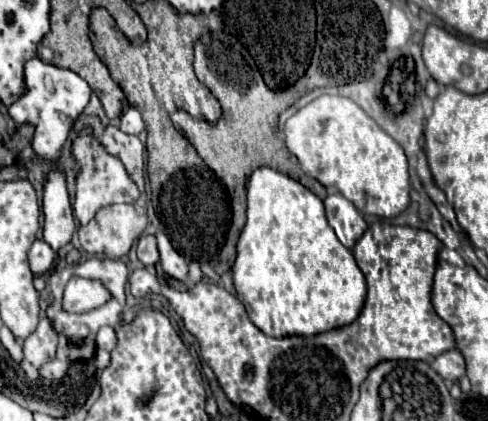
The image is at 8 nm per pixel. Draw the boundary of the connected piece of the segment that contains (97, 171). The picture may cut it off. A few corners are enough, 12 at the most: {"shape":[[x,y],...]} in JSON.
{"shape":[[90,129],[72,145],[80,163],[74,211],[80,225],[138,187]]}

